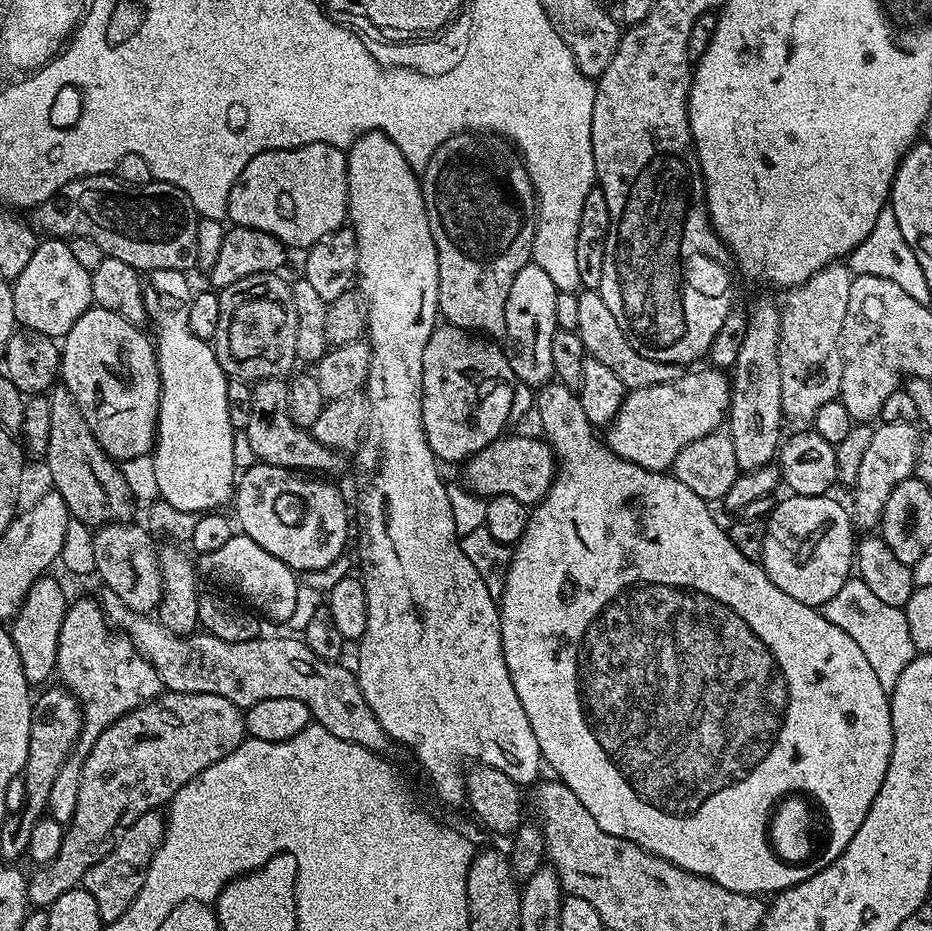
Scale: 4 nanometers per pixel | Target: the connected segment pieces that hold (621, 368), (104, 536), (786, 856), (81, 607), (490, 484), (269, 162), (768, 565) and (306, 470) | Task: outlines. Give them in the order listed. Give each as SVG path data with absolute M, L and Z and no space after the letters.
M584 290L578 295L578 326L576 331L582 338L585 353L591 359L603 362L618 378L622 378L625 389L645 388L662 382L674 382L682 374L679 364L658 362L654 358L646 358L646 354L638 354L634 346L626 338L622 326L618 326L618 318L610 314L610 306L602 302L599 291Z
M106 523L93 531L95 575L100 576L104 588L114 590L130 610L152 614L160 607L162 598L162 570L158 544L143 523Z
M784 788L784 792L776 792L772 804L768 804L768 812L764 812L764 848L768 848L768 860L772 860L772 864L764 864L764 868L792 868L792 872L808 872L813 876L830 866L830 862L834 862L832 816L828 816L824 800L820 800L816 792L808 792L808 788Z
M73 599L68 605L68 613L62 624L62 634L58 638L58 658L56 672L59 683L72 692L80 701L84 711L84 721L78 742L68 755L68 761L58 770L54 786L50 789L47 815L65 826L74 818L78 802L78 786L82 778L82 766L90 754L94 742L120 716L150 703L161 695L162 685L158 670L141 654L136 645L123 634L117 634L110 627L103 608L95 599Z
M509 434L501 435L500 439L487 444L482 450L478 450L473 456L469 456L463 461L464 468L463 483L467 485L471 491L477 496L483 498L491 498L494 496L513 496L518 498L518 502L522 502L526 506L535 506L543 500L544 496L550 490L552 479L556 477L556 453L552 447L548 445L547 440L537 438L531 440L528 436L508 436Z
M307 144L297 148L266 150L250 163L228 195L227 219L237 228L253 228L274 234L289 249L307 250L326 234L345 227L348 219L348 158L343 148L329 144Z
M785 495L785 500L775 505L766 517L766 542L764 543L764 555L762 567L765 574L790 598L798 598L811 608L820 608L847 582L854 572L854 521L849 509L844 508L836 500L831 500L831 495L823 496L797 496Z
M284 378L274 380L257 380L252 389L252 409L250 422L246 429L248 448L253 452L259 463L270 466L291 468L303 474L326 474L322 472L340 472L344 468L345 457L333 450L322 446L312 437L311 431L300 428L290 416L288 409L289 381Z

